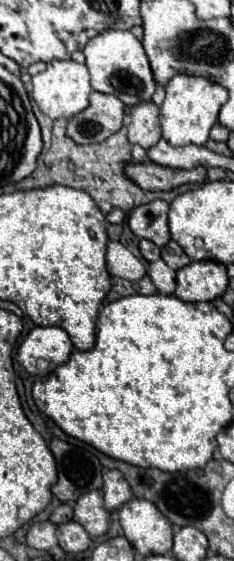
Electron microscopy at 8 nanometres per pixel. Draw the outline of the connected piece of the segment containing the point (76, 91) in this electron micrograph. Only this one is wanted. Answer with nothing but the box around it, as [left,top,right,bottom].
[33,59,89,119]

